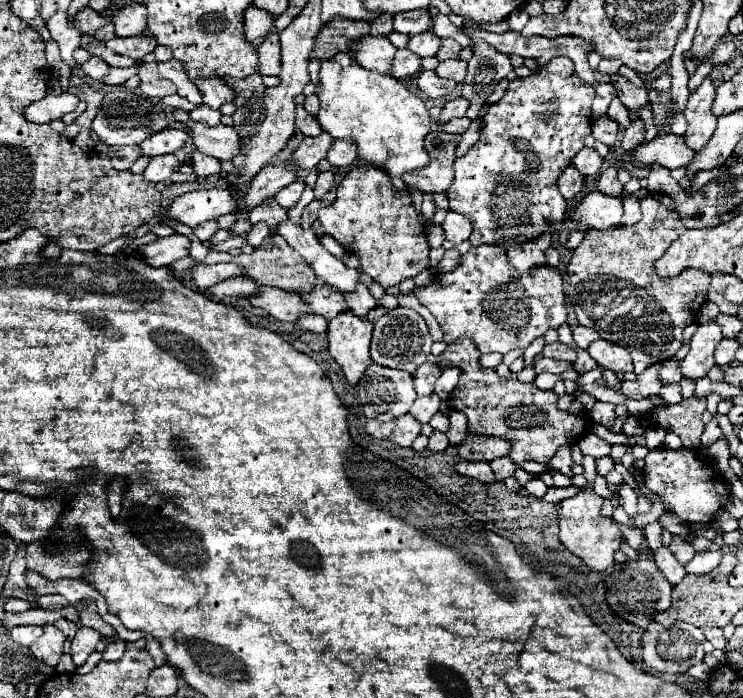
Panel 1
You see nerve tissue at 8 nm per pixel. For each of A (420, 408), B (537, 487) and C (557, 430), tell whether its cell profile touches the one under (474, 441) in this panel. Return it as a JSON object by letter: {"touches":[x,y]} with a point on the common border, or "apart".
{"A":"apart","B":"apart","C":{"touches":[496,437]}}

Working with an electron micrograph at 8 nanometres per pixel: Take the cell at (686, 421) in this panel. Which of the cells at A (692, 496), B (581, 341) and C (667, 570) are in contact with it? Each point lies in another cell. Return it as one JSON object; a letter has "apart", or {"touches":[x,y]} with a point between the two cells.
{"A":{"touches":[689,449]},"B":"apart","C":"apart"}

